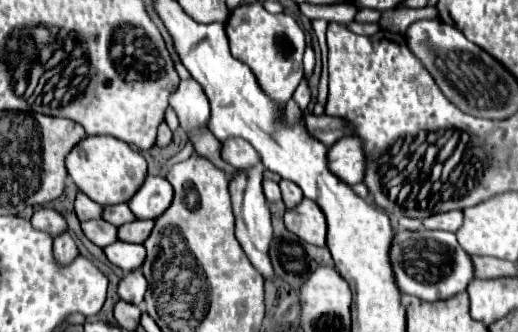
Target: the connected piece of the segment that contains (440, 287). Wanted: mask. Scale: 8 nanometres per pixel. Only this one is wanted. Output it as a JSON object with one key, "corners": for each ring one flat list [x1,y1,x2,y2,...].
{"corners":[[424,228,416,232,398,230,394,232,390,262,392,272,396,272,396,284,400,286,400,292,428,302,446,300,452,294,464,292,468,282,474,278,472,260,460,248,452,232,432,232]]}

